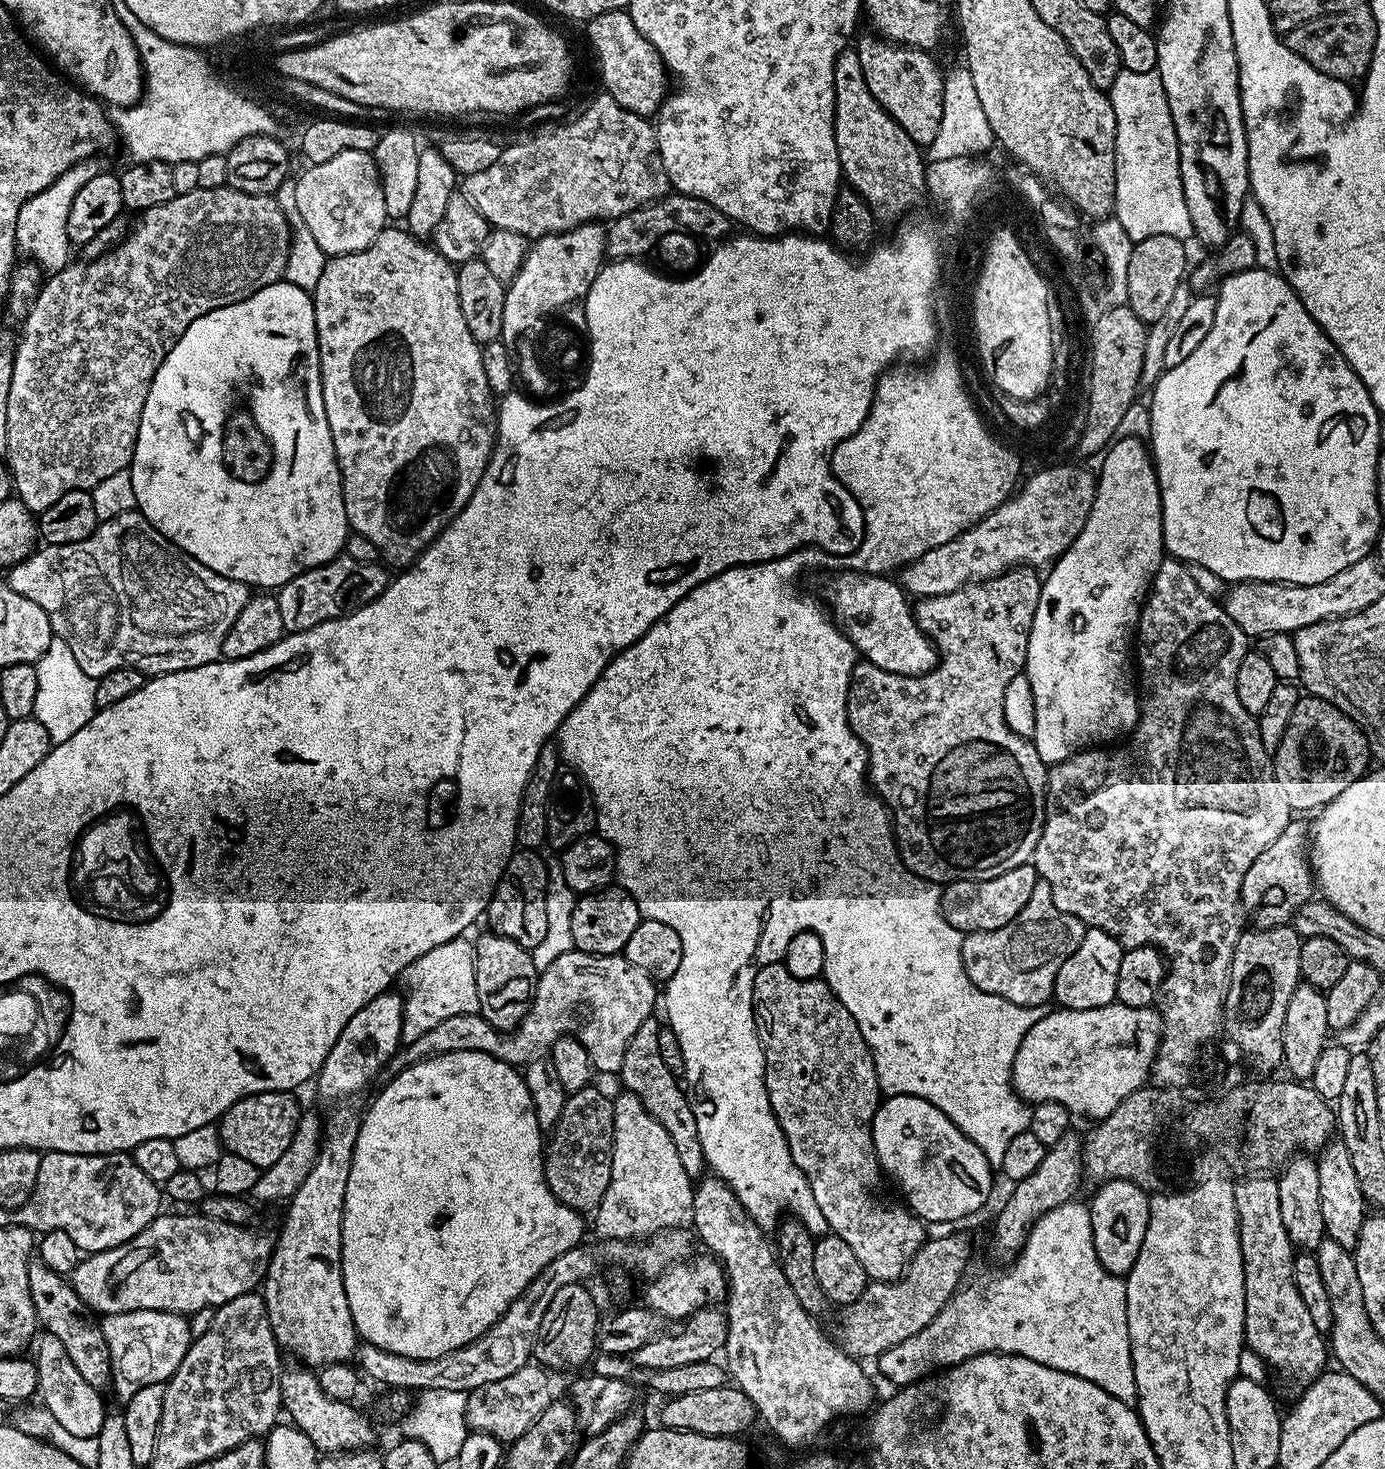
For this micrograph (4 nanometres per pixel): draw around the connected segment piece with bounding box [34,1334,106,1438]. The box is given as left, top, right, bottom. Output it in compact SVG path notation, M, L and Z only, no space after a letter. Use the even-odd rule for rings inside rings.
M44 1334L39 1337L39 1340L35 1345L37 1348L34 1359L40 1383L38 1392L41 1397L44 1395L43 1407L48 1408L50 1414L54 1414L58 1422L62 1422L63 1428L70 1430L70 1434L78 1434L78 1438L97 1436L106 1415L104 1400L100 1397L103 1395L94 1386L90 1386L90 1382L86 1382L86 1378L82 1378L78 1370L74 1370L74 1362L70 1362L58 1338Z

